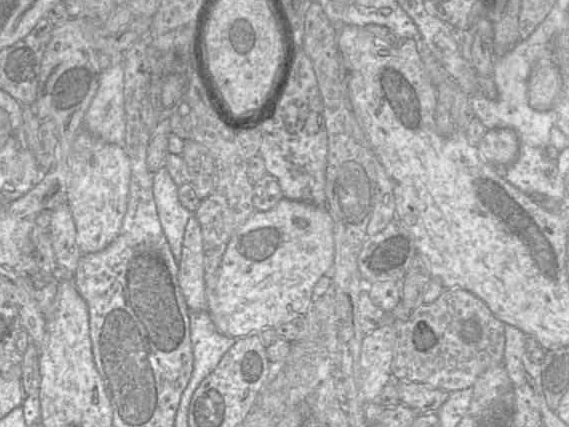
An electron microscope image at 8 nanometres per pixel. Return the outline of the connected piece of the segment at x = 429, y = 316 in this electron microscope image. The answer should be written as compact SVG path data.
M364 287L359 297L359 322L367 335L385 323L393 323L395 342L392 379L418 382L446 392L467 389L488 369L503 364L505 323L479 297L469 291L445 289L431 304L416 308L407 320L390 318L371 300Z

